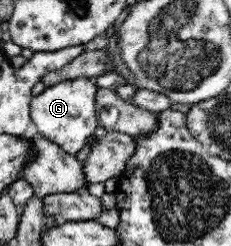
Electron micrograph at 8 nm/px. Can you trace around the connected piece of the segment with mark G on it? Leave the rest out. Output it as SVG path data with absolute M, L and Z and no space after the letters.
M78 77L76 80L62 81L47 87L32 98L32 122L45 139L57 144L67 154L77 156L87 144L91 144L99 125L96 111L97 90L94 80L87 77Z

